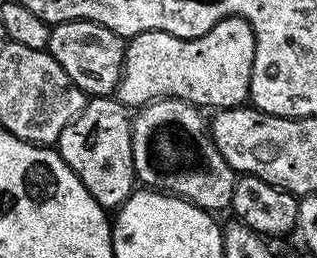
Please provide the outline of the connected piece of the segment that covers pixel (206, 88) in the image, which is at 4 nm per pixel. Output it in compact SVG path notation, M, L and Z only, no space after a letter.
M226 17L216 23L212 31L199 37L177 37L168 35L168 31L144 31L126 41L116 99L130 111L137 111L151 101L162 101L166 97L187 101L189 105L205 107L207 110L210 108L210 111L232 109L241 106L249 98L252 63L255 59L256 35L243 17Z

